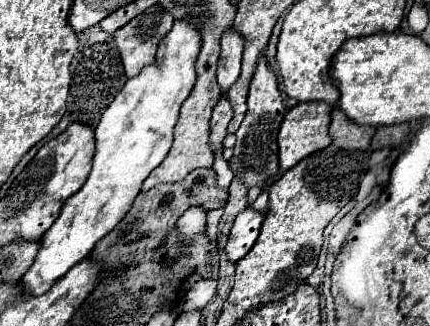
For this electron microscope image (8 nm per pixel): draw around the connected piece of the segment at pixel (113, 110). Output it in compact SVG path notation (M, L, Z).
M175 21L171 33L159 45L157 61L141 69L137 77L129 79L103 111L103 117L95 127L97 149L91 173L85 185L63 203L57 221L43 235L35 263L21 277L29 293L45 293L53 281L63 277L63 273L67 273L77 261L85 259L93 245L129 211L129 205L141 191L145 177L165 159L171 149L181 101L185 101L195 85L195 59L199 45L199 31L189 23Z

